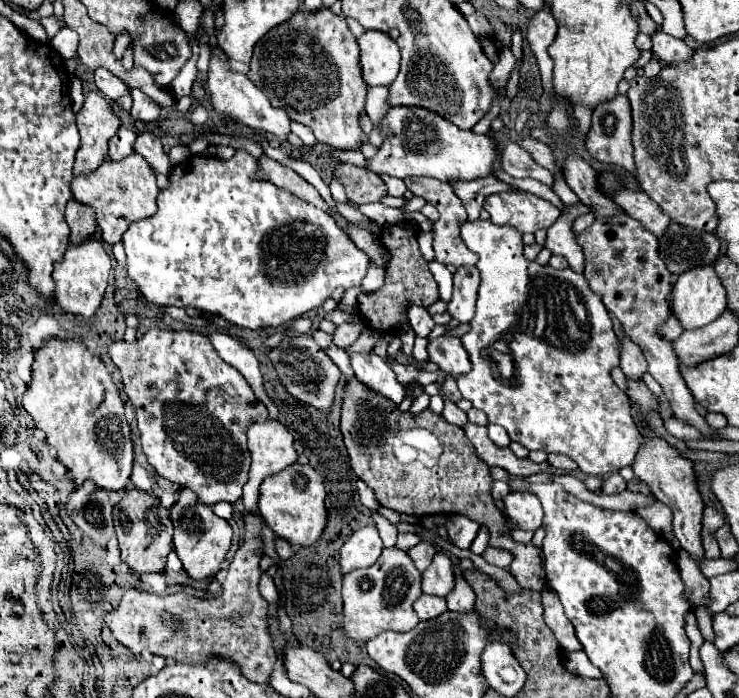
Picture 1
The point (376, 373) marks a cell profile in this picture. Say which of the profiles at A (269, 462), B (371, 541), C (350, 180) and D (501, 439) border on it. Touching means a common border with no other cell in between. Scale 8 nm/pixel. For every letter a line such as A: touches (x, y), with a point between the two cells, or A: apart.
A: apart
B: apart
C: apart
D: apart

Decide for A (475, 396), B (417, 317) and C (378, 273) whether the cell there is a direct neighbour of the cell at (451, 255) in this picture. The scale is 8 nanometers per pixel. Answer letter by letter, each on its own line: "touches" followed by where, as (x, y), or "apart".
A: touches (465, 243)
B: apart
C: apart

